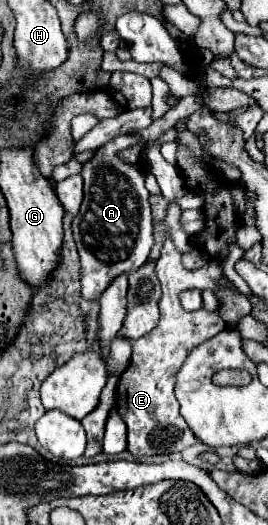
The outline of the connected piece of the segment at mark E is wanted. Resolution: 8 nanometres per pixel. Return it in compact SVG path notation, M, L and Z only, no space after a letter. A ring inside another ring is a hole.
M168 231L166 239L164 239L164 243L162 243L162 255L160 255L160 259L156 261L156 275L158 275L158 279L160 279L160 283L162 283L160 323L158 323L156 329L152 329L148 335L140 337L140 341L134 341L134 343L132 343L132 361L130 361L128 369L120 375L118 389L116 389L116 407L118 407L118 413L120 413L122 421L124 421L126 427L128 427L128 447L126 447L126 449L128 449L134 457L158 455L158 453L168 453L168 451L184 451L184 449L192 447L192 445L198 441L198 439L194 437L194 433L188 429L186 421L182 419L182 415L180 415L180 411L178 411L180 405L178 405L176 397L174 397L174 381L176 381L174 377L176 377L180 365L184 363L184 357L186 357L196 345L200 345L200 343L208 341L210 337L218 335L218 333L224 329L224 321L238 323L240 313L248 315L248 313L252 311L248 299L246 299L242 293L238 293L238 291L230 293L228 289L220 289L218 283L220 281L220 275L222 275L222 269L220 269L220 265L218 265L216 261L210 261L208 265L204 265L204 269L196 269L196 271L184 269L182 263L180 263L180 251L174 247L174 241L172 241L172 237L170 237L170 231ZM194 287L201 290L212 290L218 293L218 297L220 297L220 313L222 313L224 321L222 321L222 317L220 317L218 313L210 313L210 311L206 311L206 309L200 309L200 311L194 311L194 313L188 313L188 311L182 309L178 295L180 295L182 291L186 291L186 289L194 289Z

